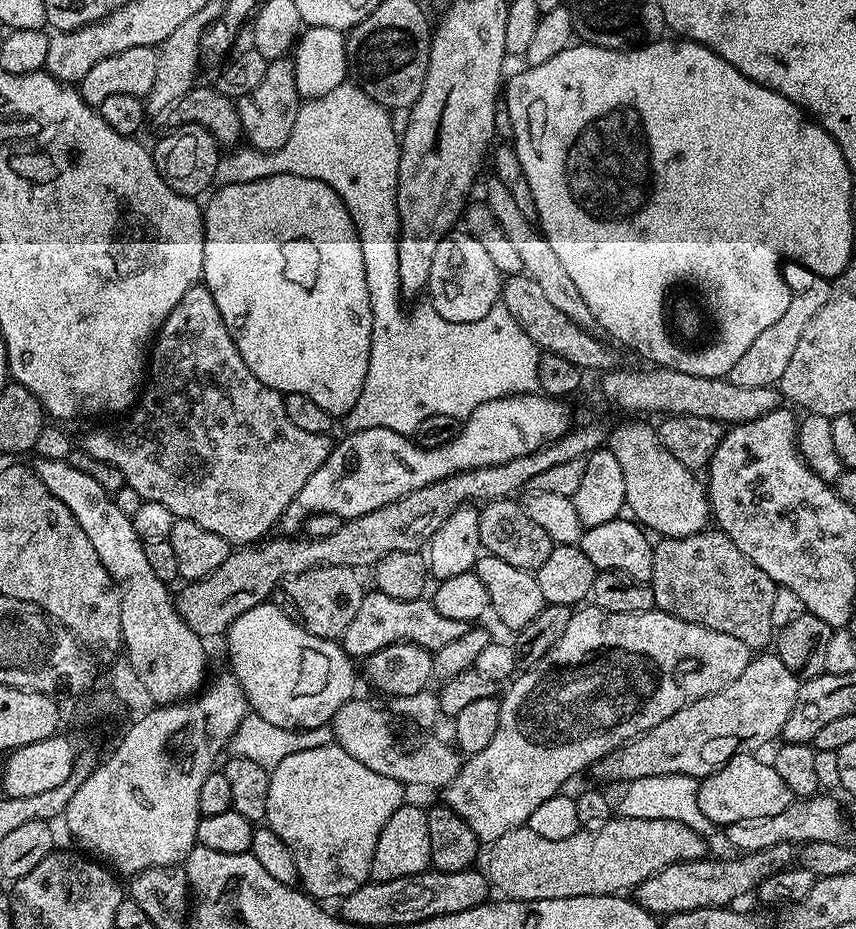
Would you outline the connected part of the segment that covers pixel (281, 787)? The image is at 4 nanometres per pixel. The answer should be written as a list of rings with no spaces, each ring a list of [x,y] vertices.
[[[335,742],[318,746],[314,750],[298,750],[298,754],[290,754],[290,758],[282,758],[282,762],[278,762],[278,766],[271,769],[270,798],[266,798],[266,824],[274,830],[274,834],[278,834],[278,838],[282,838],[282,842],[286,842],[294,858],[294,866],[298,870],[299,887],[317,902],[328,902],[324,900],[336,902],[350,895],[354,890],[358,890],[358,886],[368,883],[374,862],[374,846],[378,846],[378,834],[382,834],[382,826],[390,822],[390,814],[394,814],[394,810],[398,810],[405,804],[404,792],[406,792],[405,785],[399,784],[394,778],[386,778],[386,774],[374,774],[374,770],[362,766],[358,758],[346,754],[346,750],[342,750]]]

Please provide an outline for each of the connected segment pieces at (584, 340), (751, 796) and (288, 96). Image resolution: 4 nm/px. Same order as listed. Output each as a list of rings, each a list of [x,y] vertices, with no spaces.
[[[523,274],[507,277],[500,290],[500,300],[506,306],[506,310],[514,314],[514,322],[518,322],[518,326],[522,326],[526,334],[530,334],[537,348],[567,358],[581,370],[588,371],[589,368],[592,372],[604,374],[617,367],[615,352],[617,349],[607,339],[599,340],[599,335],[582,330],[582,326],[570,322],[570,318],[566,318],[562,310],[555,308],[544,297],[543,291],[538,287],[538,282],[534,282],[530,277]]]
[[[740,752],[717,772],[699,781],[698,807],[710,822],[726,826],[730,822],[743,822],[745,818],[771,818],[792,804],[794,797],[790,786],[782,782],[778,770],[767,759],[759,760],[758,757],[751,752]]]
[[[280,57],[269,61],[262,83],[250,95],[244,95],[236,104],[241,131],[249,145],[265,154],[271,154],[280,149],[289,137],[290,131],[293,130],[301,103],[297,83],[294,81],[291,59]]]

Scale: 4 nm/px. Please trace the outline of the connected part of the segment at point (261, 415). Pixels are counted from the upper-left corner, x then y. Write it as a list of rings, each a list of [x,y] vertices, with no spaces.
[[[198,283],[190,290],[186,290],[180,306],[172,312],[170,322],[165,324],[159,335],[155,337],[154,347],[150,352],[150,380],[151,376],[152,385],[149,388],[147,385],[143,389],[134,411],[131,413],[132,420],[126,421],[117,432],[107,432],[104,428],[94,429],[84,440],[83,451],[102,462],[110,462],[110,466],[122,470],[125,485],[138,490],[141,501],[149,500],[166,506],[166,510],[170,510],[170,514],[175,519],[198,522],[198,526],[206,526],[206,530],[214,530],[214,534],[218,534],[218,538],[226,538],[226,542],[230,546],[251,546],[263,541],[271,533],[268,531],[279,525],[286,506],[290,506],[290,502],[294,502],[298,490],[302,490],[302,486],[306,486],[306,478],[310,478],[310,474],[314,474],[314,470],[318,470],[318,466],[322,466],[322,462],[326,462],[326,458],[332,452],[333,441],[325,434],[309,434],[307,430],[294,426],[294,422],[290,422],[290,418],[286,418],[284,396],[270,386],[258,382],[258,378],[254,378],[254,374],[250,374],[250,366],[246,366],[246,362],[242,362],[242,354],[238,354],[238,350],[230,338],[230,330],[226,330],[226,322],[222,322],[218,302],[214,302],[210,290],[204,287],[203,283]]]

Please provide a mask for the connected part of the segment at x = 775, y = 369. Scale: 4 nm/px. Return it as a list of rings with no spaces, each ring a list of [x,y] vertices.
[[[816,278],[813,281],[813,284],[806,285],[801,292],[799,289],[793,295],[790,306],[786,306],[786,310],[782,313],[782,318],[778,318],[778,322],[773,322],[767,330],[762,330],[762,334],[758,334],[750,350],[746,350],[746,354],[742,354],[738,362],[734,362],[734,370],[730,370],[726,377],[734,386],[772,388],[779,385],[786,365],[806,331],[806,326],[810,326],[810,318],[814,318],[814,314],[818,314],[818,310],[822,310],[822,306],[826,306],[830,298],[831,283],[824,278]]]

